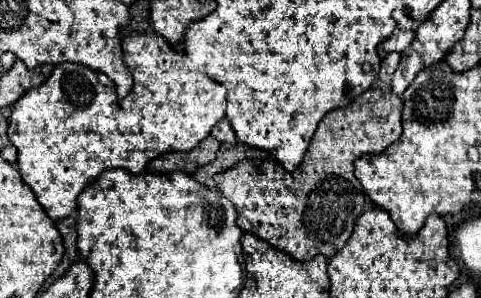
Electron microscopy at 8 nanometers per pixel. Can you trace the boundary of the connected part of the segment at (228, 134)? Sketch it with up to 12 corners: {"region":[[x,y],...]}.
{"region":[[224,117],[210,135],[222,143],[236,143],[236,133]]}

